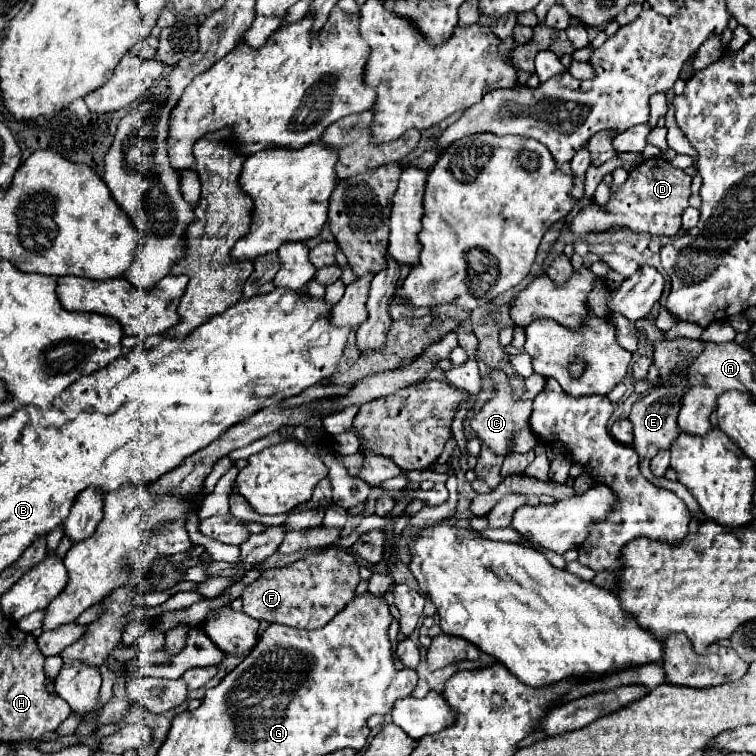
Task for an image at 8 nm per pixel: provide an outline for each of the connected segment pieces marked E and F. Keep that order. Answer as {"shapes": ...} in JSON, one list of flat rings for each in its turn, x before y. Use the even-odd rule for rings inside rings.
{"shapes":[[[649,325,649,329,645,329,645,331,647,331,647,339,651,341,651,347,653,347,653,365,659,369,661,383,655,385,653,391,649,391,643,399,639,399,633,405,629,421,633,423,633,449,639,453,641,459,643,457,653,459,659,449,669,449,671,441,675,441,675,437,679,435,677,415,681,411,681,399,685,395,685,389,691,387,687,371,689,371,689,365,701,355,705,341,687,339,687,337,669,339,669,337,665,337,667,331,661,331,655,325]],[[333,545,323,547,319,553,309,553,295,563,263,571,259,579,245,587,241,595,243,611,253,619,267,623,281,623,297,629,319,629,355,597,359,581,359,565,351,553]]]}

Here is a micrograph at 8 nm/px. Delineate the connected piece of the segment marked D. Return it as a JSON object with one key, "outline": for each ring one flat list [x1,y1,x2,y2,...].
{"outline":[[661,157,639,163,623,185,611,191,607,205,587,203,567,225,573,237,585,239,591,233,605,233,609,229,627,227,635,233,649,233,653,237,675,237,681,231,681,215,689,207,691,177,683,169,675,169]]}

